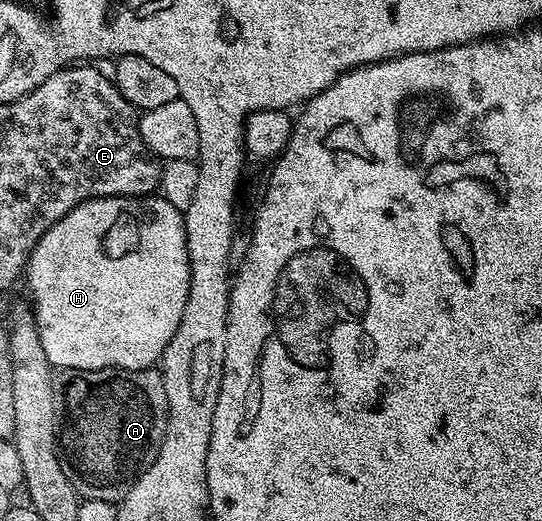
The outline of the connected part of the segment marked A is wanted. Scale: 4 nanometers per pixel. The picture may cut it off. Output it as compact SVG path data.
M160 369L61 370L53 379L53 399L57 413L57 449L67 480L71 480L82 499L120 503L142 472L151 468L165 439L169 405Z

